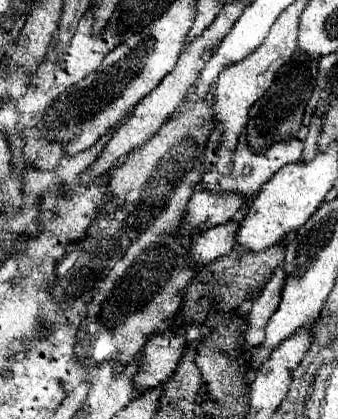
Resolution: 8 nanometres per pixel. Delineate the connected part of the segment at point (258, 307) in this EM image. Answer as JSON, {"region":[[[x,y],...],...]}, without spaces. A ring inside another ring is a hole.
{"region":[[[282,266],[276,268],[272,280],[266,284],[266,288],[252,300],[252,308],[248,314],[248,332],[246,332],[246,352],[262,344],[264,340],[264,330],[266,324],[270,322],[272,314],[278,310],[280,296],[282,296],[282,286],[284,286],[286,270]]]}

